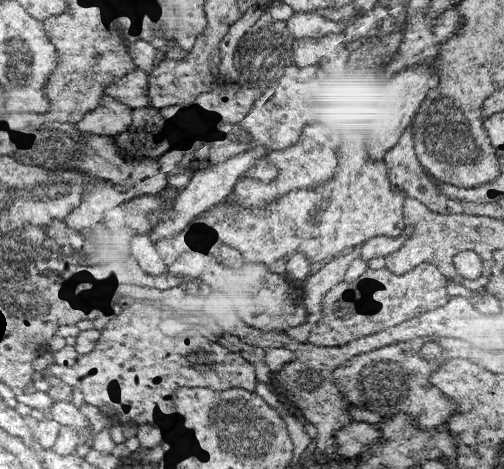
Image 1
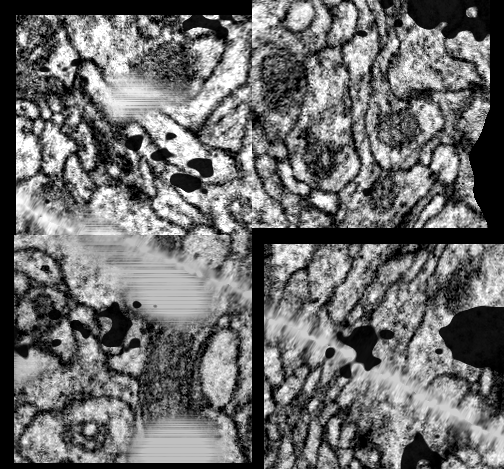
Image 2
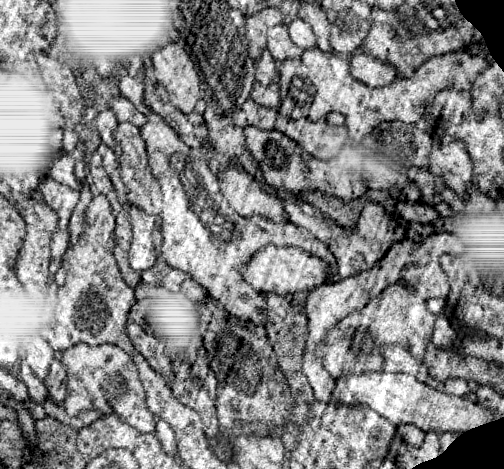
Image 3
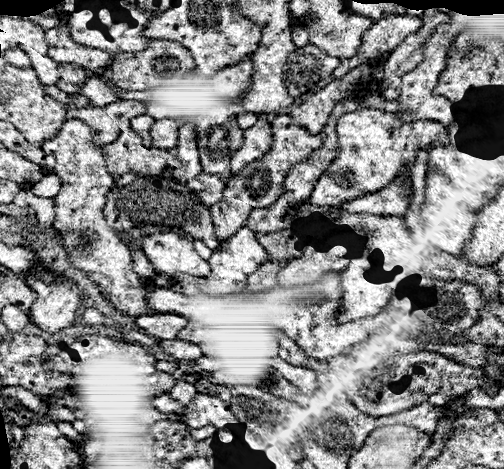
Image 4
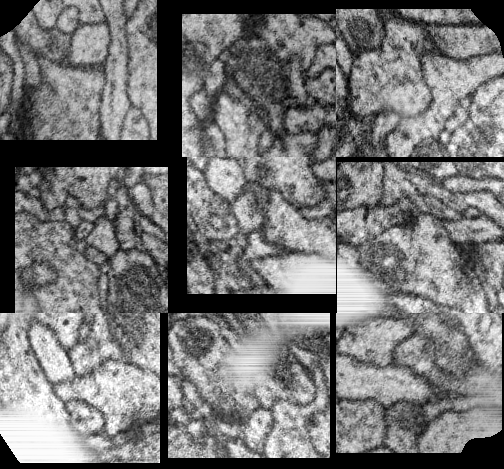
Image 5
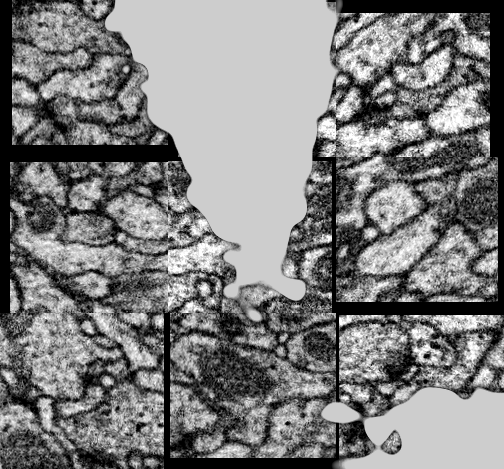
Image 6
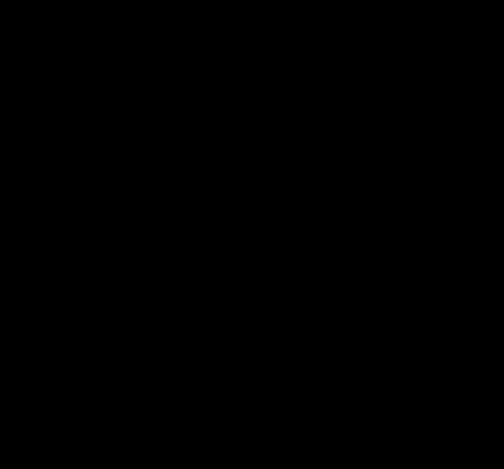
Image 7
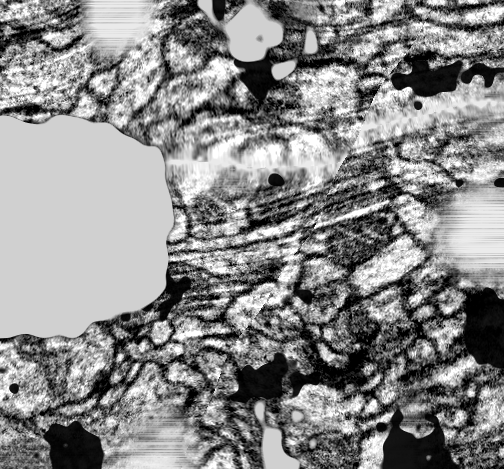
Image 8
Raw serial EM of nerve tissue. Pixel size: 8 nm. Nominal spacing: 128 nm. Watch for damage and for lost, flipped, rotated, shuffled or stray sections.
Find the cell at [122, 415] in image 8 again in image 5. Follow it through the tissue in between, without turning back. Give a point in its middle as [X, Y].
[69, 303]

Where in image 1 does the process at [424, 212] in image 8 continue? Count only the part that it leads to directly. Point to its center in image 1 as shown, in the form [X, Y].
[446, 132]

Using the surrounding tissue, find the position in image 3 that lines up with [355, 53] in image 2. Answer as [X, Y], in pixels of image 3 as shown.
[192, 422]

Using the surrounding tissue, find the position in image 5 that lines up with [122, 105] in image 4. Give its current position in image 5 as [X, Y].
[327, 23]

